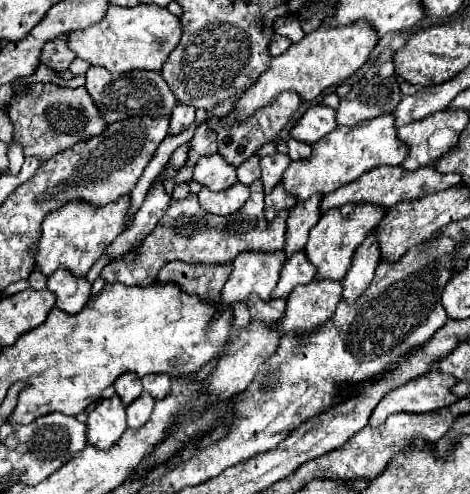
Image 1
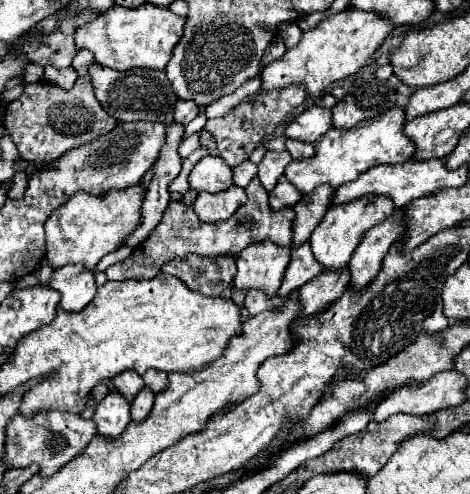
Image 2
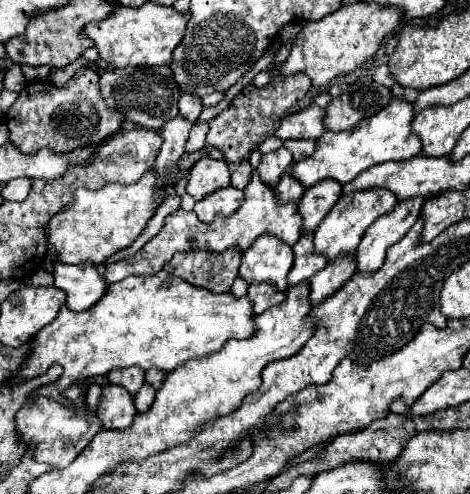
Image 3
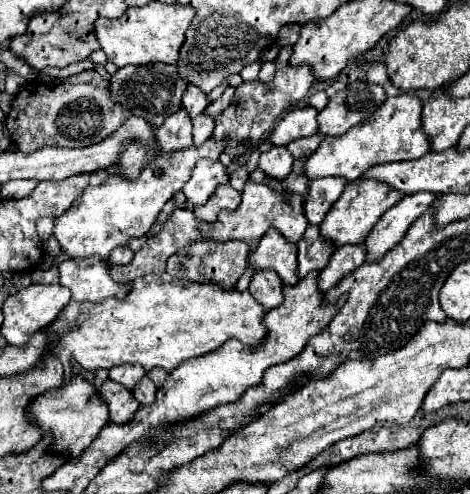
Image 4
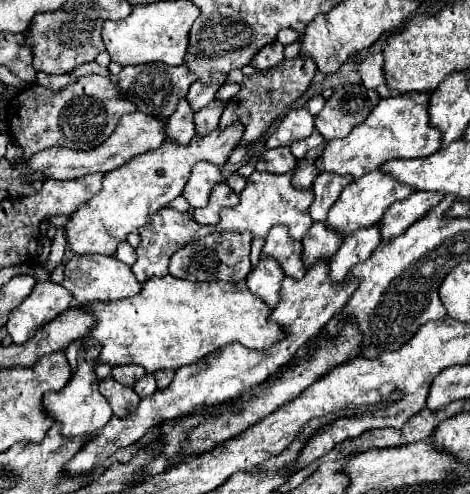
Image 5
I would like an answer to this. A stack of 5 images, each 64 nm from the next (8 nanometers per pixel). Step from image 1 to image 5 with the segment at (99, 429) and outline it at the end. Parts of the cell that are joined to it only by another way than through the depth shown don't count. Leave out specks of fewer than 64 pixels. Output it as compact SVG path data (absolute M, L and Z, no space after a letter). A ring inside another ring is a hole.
M106 378L106 380L100 382L100 392L110 402L110 406L114 410L114 416L118 416L118 418L124 418L140 402L140 398L136 396L134 388L122 386L112 378Z

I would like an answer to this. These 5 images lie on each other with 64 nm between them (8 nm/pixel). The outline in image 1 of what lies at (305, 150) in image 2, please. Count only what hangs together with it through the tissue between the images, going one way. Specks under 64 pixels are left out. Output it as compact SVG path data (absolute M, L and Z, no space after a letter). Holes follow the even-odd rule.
M294 138L288 140L288 156L290 156L292 160L304 160L304 158L310 156L310 152L312 152L310 144L298 142L298 140L294 140Z

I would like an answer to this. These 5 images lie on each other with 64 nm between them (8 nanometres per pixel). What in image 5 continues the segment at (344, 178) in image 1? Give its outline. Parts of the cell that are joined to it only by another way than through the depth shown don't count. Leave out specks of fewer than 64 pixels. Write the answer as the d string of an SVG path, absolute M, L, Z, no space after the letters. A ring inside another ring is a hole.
M410 92L382 98L380 104L376 104L372 116L364 120L364 124L358 124L342 140L328 140L326 150L322 152L316 166L320 172L350 174L354 178L360 178L388 160L424 158L438 150L440 150L440 132L436 132L432 124L428 124L428 94Z

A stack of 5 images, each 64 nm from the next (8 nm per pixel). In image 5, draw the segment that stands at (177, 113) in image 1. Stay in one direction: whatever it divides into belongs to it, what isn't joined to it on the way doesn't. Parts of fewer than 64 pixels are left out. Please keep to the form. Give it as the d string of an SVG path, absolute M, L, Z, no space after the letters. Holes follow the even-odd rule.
M212 76L212 84L204 84L202 80L196 80L192 84L188 96L186 96L188 102L190 102L190 106L198 112L208 102L212 102L214 96L216 96L216 92L218 92L218 88L224 84L224 80L226 80L226 76Z

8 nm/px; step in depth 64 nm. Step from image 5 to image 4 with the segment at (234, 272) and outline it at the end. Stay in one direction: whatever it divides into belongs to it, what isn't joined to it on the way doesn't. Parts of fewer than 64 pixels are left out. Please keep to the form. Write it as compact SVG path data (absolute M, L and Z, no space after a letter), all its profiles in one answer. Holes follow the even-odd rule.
M204 240L204 244L192 244L188 248L182 248L168 260L168 272L178 278L186 278L192 282L214 282L224 288L234 288L238 278L246 272L248 266L248 252L250 246L242 240L230 240L230 242L216 242L216 240Z

